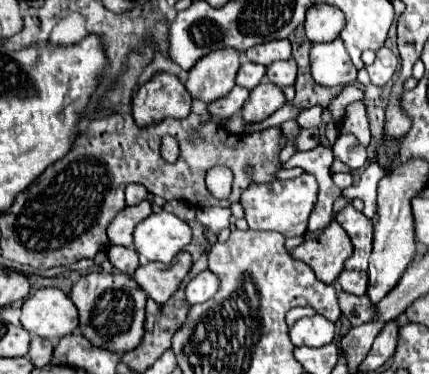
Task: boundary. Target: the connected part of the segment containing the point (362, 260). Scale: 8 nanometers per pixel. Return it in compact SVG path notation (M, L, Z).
M350 203L336 213L334 217L350 235L354 253L346 261L346 269L356 269L356 271L366 271L368 269L368 257L372 253L372 221L364 217L364 213L356 211Z

